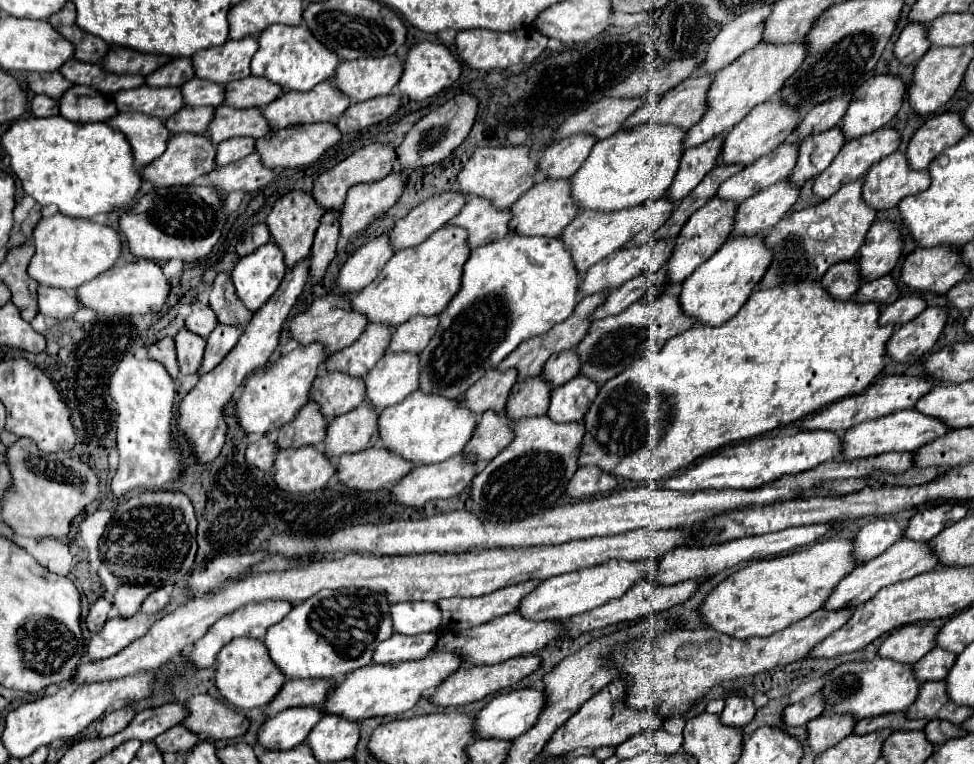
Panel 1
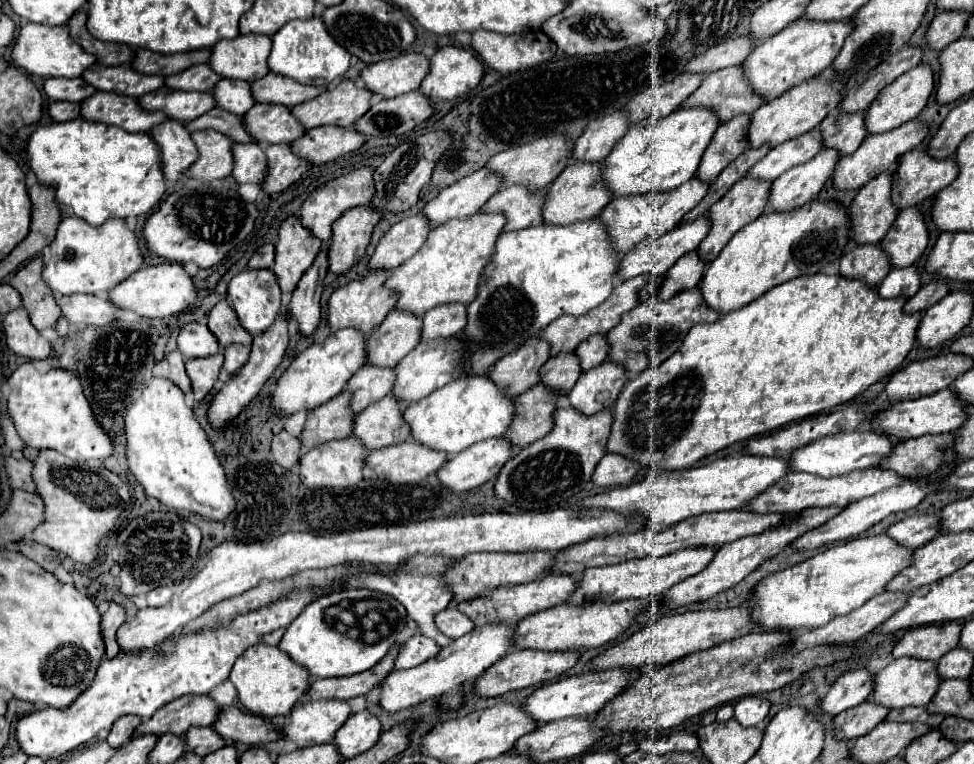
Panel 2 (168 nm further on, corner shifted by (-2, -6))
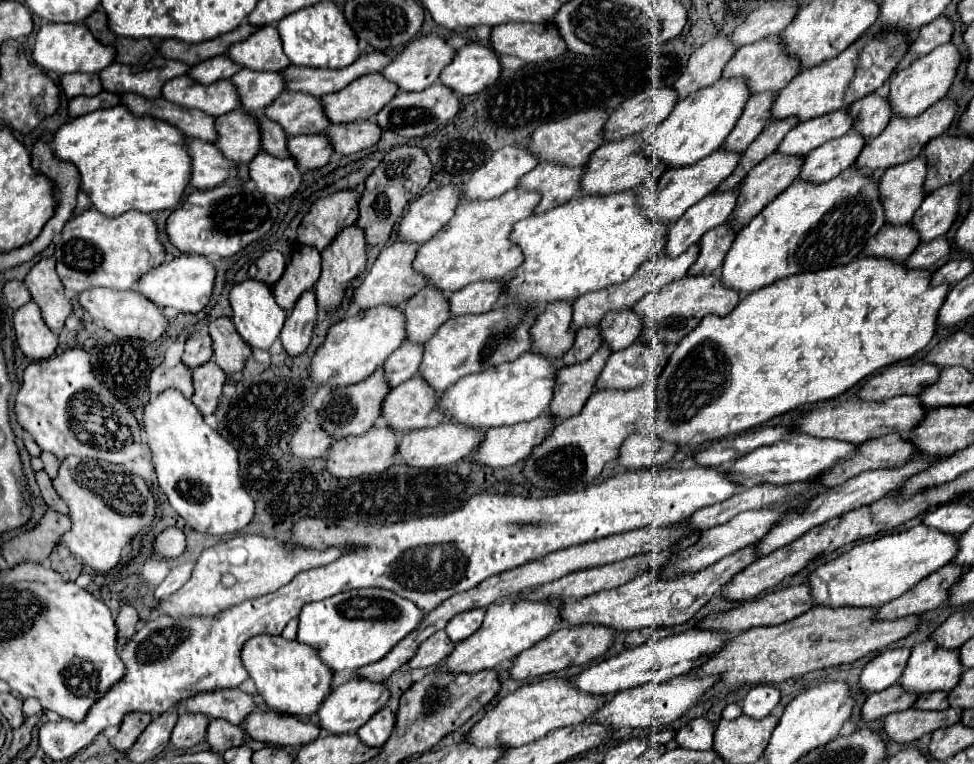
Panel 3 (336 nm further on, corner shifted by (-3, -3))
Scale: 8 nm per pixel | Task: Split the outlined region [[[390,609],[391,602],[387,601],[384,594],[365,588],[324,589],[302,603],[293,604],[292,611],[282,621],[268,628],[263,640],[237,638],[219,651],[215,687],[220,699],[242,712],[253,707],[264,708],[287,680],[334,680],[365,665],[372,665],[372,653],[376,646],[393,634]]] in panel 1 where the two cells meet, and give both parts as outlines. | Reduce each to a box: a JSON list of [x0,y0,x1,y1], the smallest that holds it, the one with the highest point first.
[[264,589,393,680],[215,638,287,712]]

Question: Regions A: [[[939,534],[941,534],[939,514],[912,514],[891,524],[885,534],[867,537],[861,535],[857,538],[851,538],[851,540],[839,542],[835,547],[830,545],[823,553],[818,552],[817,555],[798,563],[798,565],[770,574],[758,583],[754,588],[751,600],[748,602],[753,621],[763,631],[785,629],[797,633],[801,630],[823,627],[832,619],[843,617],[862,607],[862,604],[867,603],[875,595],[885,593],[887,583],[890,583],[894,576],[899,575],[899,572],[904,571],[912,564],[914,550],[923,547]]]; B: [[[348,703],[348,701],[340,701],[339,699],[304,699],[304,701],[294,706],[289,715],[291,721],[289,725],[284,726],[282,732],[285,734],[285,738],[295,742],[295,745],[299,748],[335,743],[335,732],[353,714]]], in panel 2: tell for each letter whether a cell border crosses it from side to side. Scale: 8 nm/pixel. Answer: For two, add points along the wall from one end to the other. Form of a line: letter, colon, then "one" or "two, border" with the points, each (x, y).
A: two, border (885, 534), (899, 543), (913, 550)
B: one

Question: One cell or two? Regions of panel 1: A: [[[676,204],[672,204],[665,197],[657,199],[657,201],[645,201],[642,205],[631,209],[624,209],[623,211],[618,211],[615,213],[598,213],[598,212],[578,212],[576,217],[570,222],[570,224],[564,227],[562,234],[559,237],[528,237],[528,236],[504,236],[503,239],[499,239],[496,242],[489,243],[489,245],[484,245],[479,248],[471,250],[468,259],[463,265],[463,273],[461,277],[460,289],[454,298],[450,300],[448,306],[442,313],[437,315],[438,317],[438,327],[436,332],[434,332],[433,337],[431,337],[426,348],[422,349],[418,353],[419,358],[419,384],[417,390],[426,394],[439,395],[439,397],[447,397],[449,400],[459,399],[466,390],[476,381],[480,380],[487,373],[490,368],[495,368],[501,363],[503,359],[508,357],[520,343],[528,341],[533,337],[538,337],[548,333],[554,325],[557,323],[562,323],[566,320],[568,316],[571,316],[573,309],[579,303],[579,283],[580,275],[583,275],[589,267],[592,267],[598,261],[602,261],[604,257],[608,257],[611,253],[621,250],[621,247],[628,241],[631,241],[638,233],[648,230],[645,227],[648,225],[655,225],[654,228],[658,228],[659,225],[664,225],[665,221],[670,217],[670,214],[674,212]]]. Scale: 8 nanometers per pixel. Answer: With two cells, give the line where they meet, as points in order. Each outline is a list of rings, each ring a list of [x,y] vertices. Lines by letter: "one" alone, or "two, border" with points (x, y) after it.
A: two, border (559, 237), (562, 245), (570, 255), (573, 266), (580, 274)

